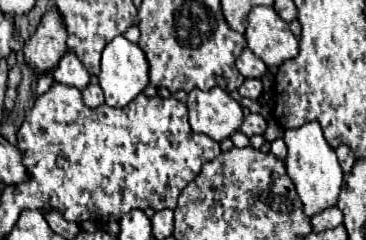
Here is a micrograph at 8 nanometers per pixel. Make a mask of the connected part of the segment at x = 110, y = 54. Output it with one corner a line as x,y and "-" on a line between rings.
116,36
110,44
106,44
101,55
99,85
104,90
106,104
114,108
124,108
128,102
132,102
148,84
148,60
146,54
138,44
132,44
124,36

